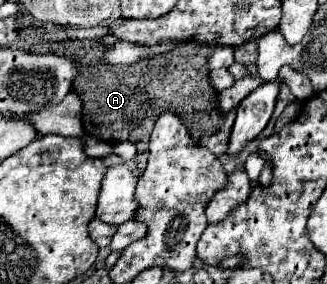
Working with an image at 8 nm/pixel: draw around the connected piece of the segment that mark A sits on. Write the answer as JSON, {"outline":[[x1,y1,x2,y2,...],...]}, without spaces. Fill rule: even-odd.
{"outline":[[114,37,108,45,98,43,98,39,68,41,58,51,64,57,80,61,78,75,74,77,74,93,82,99,84,105,82,123,86,135,106,143,132,141,138,147,136,161,142,171,146,161,146,157,142,155,148,153,148,143,144,143,144,137,150,137,154,123,162,113,180,113,180,119,188,127,194,141,200,141,202,137,214,135,218,131,224,117,218,109,218,93,210,87,206,69,206,61,212,55,214,47,184,43,172,53,144,57,132,65,110,65,104,61,104,53,114,41]]}

